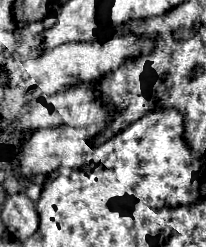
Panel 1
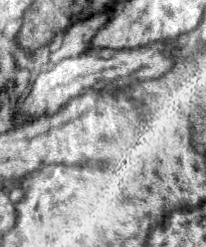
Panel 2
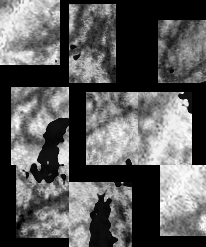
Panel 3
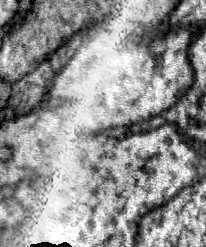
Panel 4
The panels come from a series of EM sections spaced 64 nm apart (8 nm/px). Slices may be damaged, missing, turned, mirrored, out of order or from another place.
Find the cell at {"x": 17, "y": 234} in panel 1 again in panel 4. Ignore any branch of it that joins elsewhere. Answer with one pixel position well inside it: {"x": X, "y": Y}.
{"x": 8, "y": 214}

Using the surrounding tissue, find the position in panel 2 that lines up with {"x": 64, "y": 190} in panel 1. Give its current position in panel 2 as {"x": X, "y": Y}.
{"x": 45, "y": 189}

